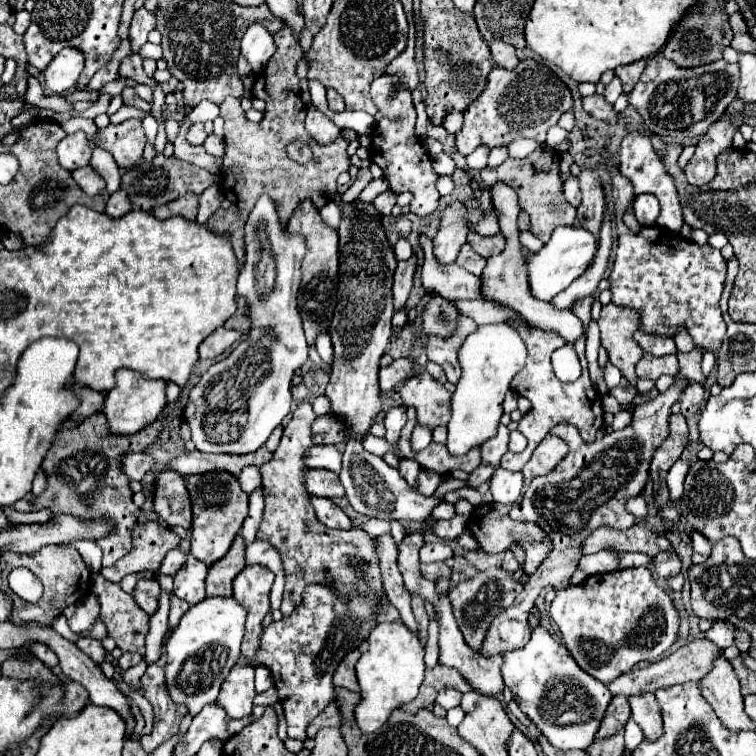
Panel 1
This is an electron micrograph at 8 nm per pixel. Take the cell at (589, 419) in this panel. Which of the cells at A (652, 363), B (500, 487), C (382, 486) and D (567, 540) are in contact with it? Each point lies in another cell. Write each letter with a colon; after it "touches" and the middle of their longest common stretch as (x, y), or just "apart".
A: apart
B: touches (509, 469)
C: apart
D: touches (577, 430)

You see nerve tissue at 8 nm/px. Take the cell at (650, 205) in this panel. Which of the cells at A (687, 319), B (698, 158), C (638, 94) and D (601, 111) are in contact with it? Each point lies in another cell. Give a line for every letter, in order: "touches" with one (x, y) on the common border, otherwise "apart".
A: touches (633, 202)
B: apart
C: apart
D: apart

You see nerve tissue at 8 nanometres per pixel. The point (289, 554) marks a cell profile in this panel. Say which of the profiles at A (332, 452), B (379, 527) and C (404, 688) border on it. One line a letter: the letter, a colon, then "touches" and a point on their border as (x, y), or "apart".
A: touches (304, 456)
B: touches (368, 533)
C: touches (388, 621)

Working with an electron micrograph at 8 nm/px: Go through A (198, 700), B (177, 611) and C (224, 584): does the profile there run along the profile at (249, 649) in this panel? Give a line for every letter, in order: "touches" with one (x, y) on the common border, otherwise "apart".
A: touches (244, 620)
B: apart
C: touches (234, 578)

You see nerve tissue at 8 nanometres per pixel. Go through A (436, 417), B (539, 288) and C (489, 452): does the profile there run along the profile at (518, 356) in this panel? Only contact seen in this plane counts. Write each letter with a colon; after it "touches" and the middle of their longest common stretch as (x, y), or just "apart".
A: touches (450, 409)
B: apart
C: touches (491, 437)

